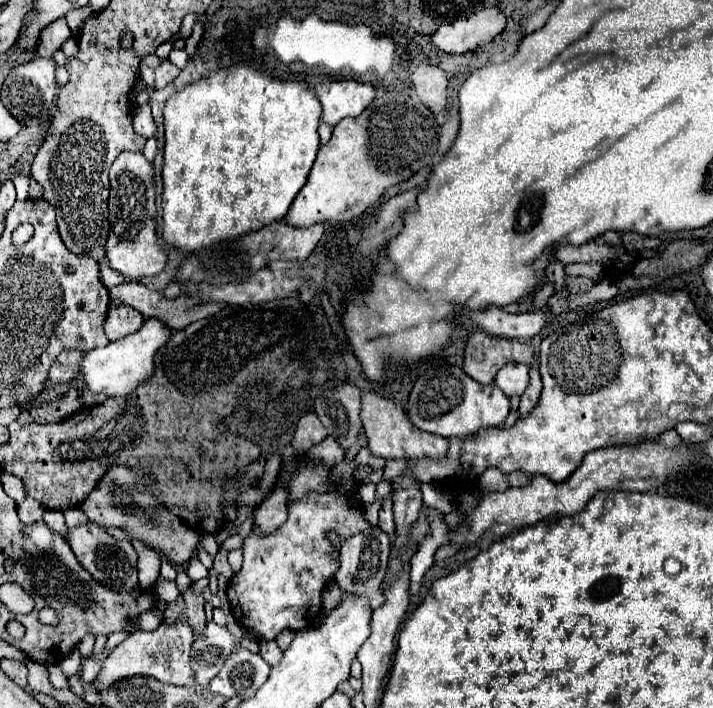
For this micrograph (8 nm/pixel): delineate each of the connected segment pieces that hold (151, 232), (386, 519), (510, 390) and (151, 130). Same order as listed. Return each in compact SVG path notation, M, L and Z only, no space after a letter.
M124 151L110 167L110 227L106 259L114 271L132 281L140 281L164 269L168 257L156 237L154 165L142 153Z
M386 497L382 501L382 509L380 509L380 529L384 529L388 535L393 535L395 532L394 517L393 517L393 501L390 497Z
M510 361L508 365L504 365L498 375L496 375L496 385L508 395L522 395L524 389L528 387L528 365L524 363L516 363L516 361Z
M136 111L136 133L142 137L154 137L156 135L156 123L152 119L150 111Z

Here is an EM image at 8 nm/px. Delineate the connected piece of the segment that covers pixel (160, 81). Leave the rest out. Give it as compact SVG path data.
M162 61L162 65L156 69L156 87L164 87L168 85L172 79L176 79L180 73L180 69L176 65L172 65L170 61Z

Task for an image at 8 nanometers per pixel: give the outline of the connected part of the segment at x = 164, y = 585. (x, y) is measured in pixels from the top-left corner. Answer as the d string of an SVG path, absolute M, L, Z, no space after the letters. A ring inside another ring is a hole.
M162 577L156 581L156 593L158 593L158 597L160 597L162 601L166 601L166 603L176 601L176 597L180 595L176 583L174 583L174 581L168 581L168 579L162 579Z

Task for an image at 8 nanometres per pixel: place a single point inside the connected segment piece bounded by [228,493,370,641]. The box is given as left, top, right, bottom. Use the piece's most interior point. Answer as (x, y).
(279, 587)

